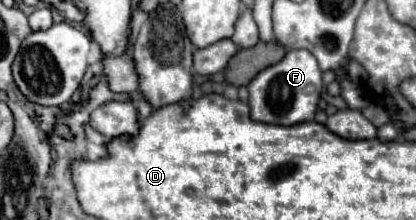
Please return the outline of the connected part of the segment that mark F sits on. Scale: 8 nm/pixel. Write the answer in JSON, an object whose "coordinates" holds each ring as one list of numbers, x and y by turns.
{"coordinates":[[288,51,284,59,276,65,270,65,266,71,258,73,250,85,250,115,254,121,276,123,276,125,296,125,302,121,312,121,318,101,322,97,324,81,318,61,310,51]]}

